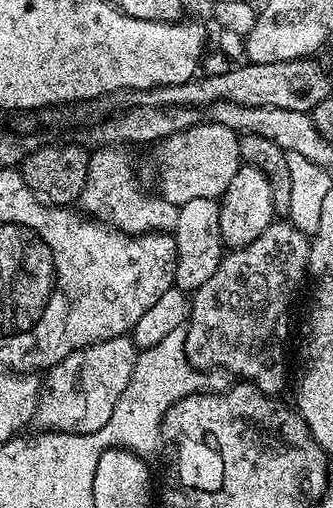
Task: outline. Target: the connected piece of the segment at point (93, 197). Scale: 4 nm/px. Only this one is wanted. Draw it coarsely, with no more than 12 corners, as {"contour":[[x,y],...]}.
{"contour":[[122,145],[90,151],[78,205],[122,234],[174,232]]}

